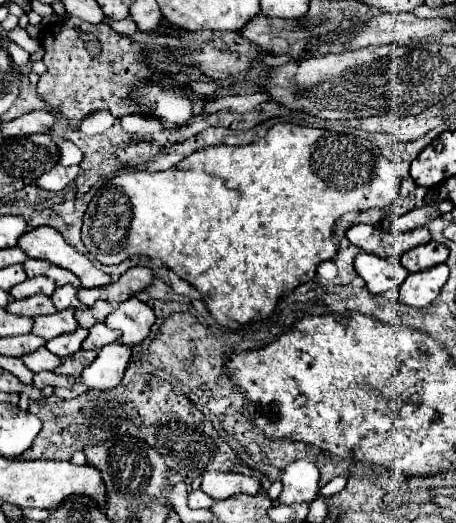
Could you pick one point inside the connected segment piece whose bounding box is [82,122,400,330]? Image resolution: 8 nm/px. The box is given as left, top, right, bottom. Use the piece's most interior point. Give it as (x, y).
(242, 224)

